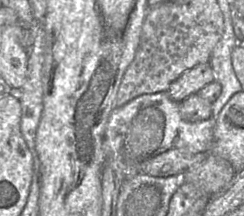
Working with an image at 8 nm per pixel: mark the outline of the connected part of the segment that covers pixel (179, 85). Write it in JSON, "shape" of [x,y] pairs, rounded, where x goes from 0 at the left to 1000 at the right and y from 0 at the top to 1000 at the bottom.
{"shape":[[[861,287],[816,296],[705,380],[680,431],[709,468],[742,472],[873,375],[877,352]]]}

